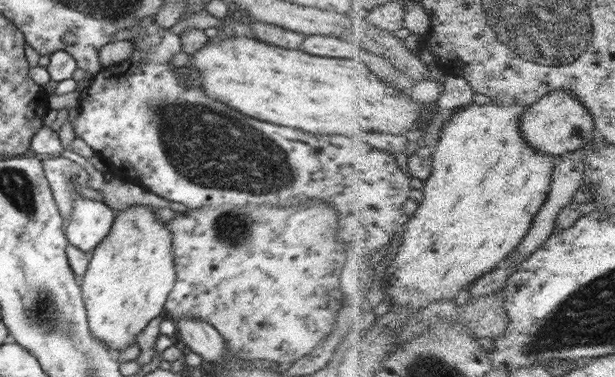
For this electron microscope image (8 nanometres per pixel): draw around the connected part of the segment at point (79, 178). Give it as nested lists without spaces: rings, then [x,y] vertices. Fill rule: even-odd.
[[[62,156],[43,158],[42,165],[48,183],[52,188],[55,202],[59,204],[58,209],[64,218],[64,224],[66,224],[71,209],[73,208],[72,202],[77,197],[81,197],[81,188],[83,188],[83,186],[90,188],[90,184],[88,184],[90,177],[85,168],[81,167],[79,163],[75,163],[74,161],[71,161],[71,159],[67,159]]]

